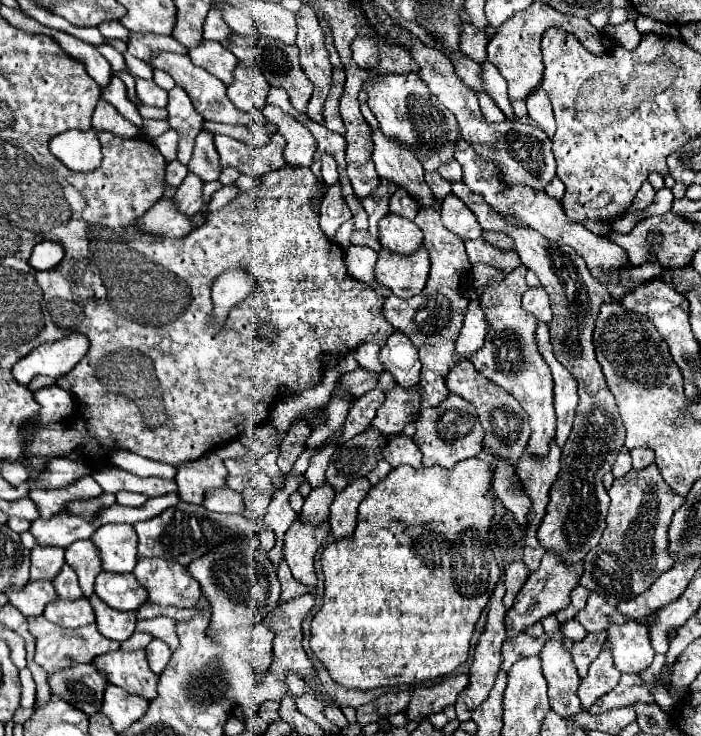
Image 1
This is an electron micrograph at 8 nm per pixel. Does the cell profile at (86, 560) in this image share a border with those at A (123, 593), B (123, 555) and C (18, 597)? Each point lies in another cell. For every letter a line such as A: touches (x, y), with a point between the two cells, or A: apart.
A: touches (94, 582)
B: touches (98, 552)
C: apart

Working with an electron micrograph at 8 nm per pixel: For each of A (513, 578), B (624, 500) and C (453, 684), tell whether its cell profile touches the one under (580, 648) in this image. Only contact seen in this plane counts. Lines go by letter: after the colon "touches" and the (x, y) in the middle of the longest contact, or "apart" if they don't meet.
A: apart
B: apart
C: apart

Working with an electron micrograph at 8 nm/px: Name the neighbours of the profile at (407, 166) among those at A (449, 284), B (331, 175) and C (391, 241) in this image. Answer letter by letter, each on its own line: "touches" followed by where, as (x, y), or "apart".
A: touches (427, 207)
B: apart
C: apart

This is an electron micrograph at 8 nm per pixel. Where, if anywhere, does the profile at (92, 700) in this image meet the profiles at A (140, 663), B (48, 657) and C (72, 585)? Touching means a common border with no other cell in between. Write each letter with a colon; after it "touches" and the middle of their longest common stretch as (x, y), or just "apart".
A: touches (101, 672)
B: touches (70, 666)
C: apart

